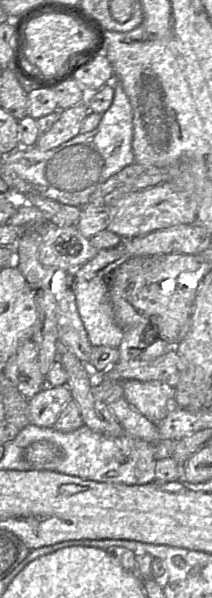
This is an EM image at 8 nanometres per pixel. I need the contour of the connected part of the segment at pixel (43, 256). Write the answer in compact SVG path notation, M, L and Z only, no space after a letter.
M56 226L44 237L39 247L38 260L43 266L73 272L98 253L90 238L81 234L76 227Z

